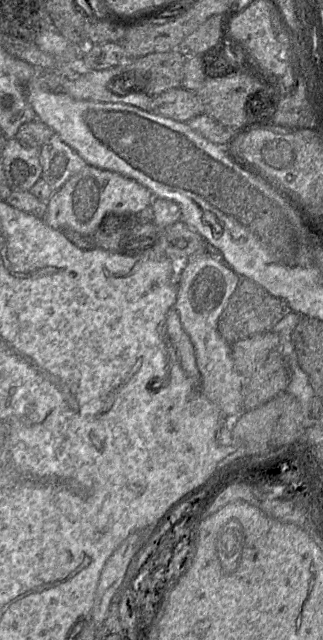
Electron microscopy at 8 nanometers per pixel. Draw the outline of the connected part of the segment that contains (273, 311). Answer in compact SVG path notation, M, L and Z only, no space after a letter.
M240 279L227 306L219 316L218 331L229 344L234 344L238 340L255 334L271 331L290 311L285 300L271 295L266 289L250 279Z

